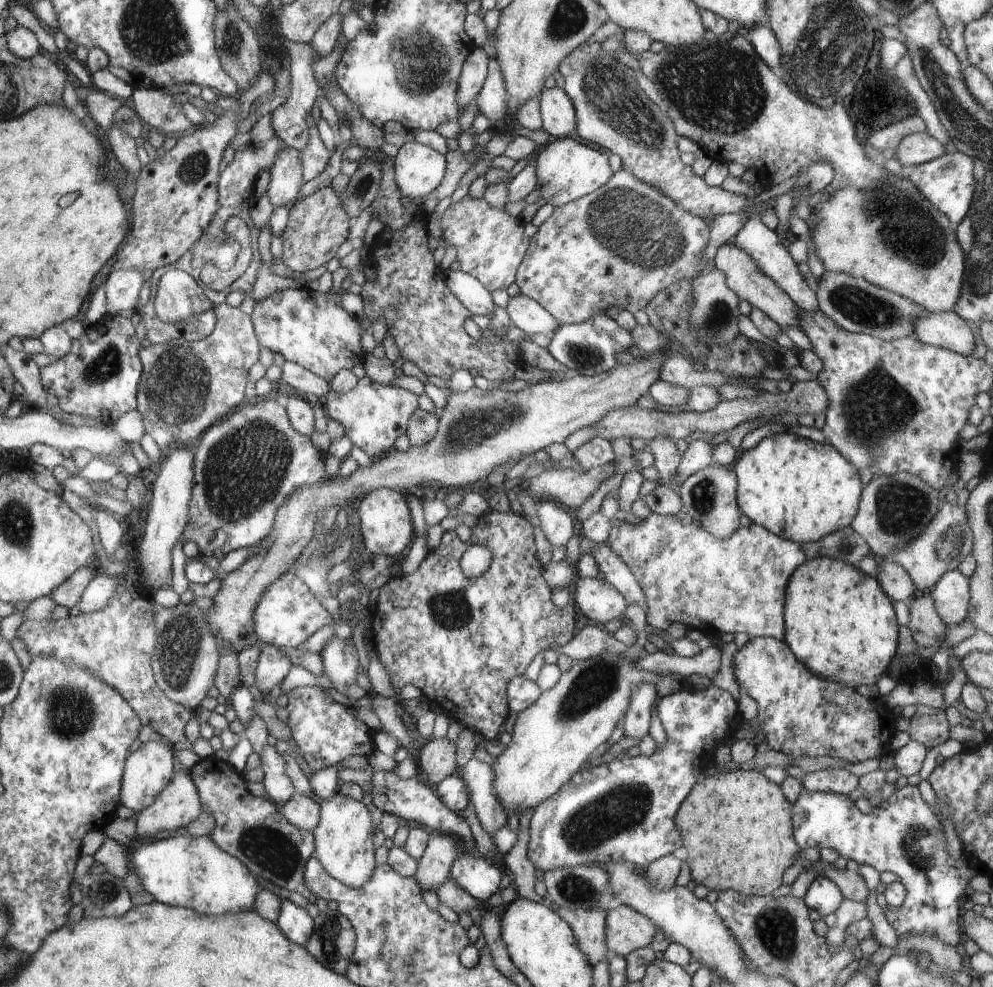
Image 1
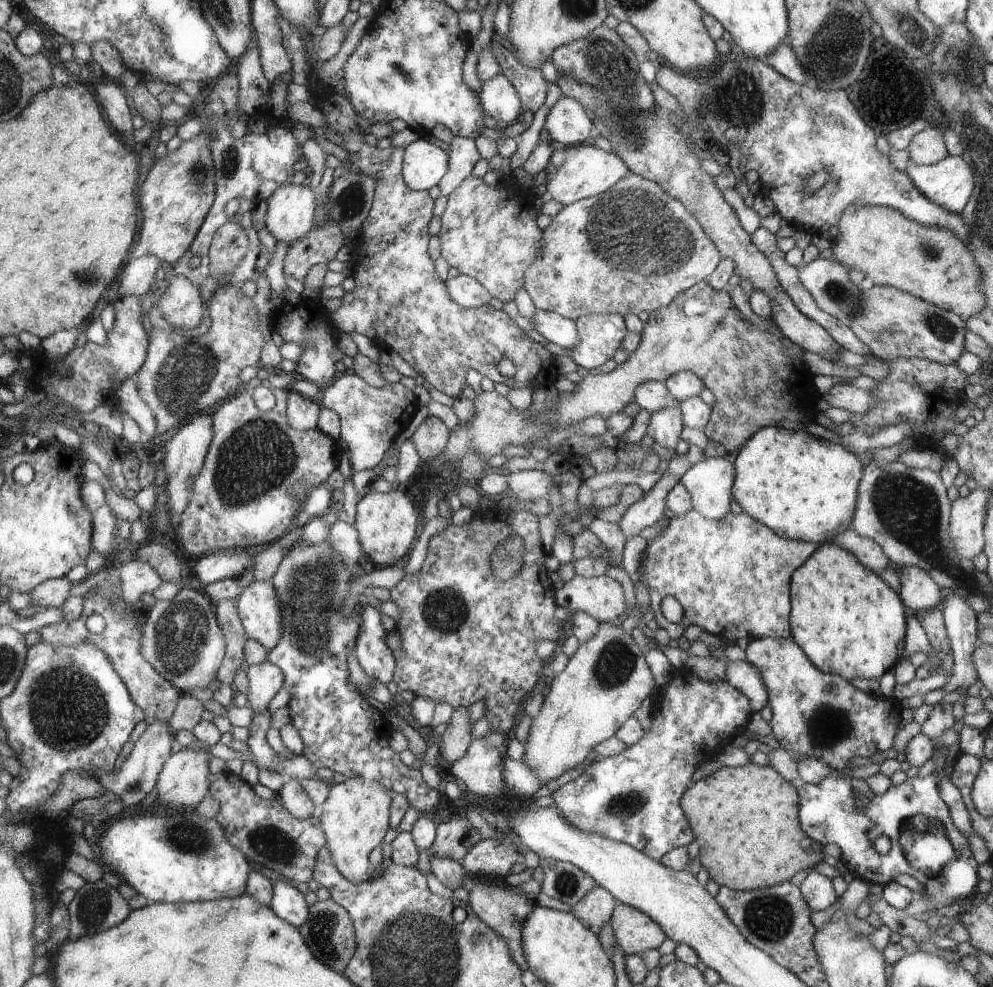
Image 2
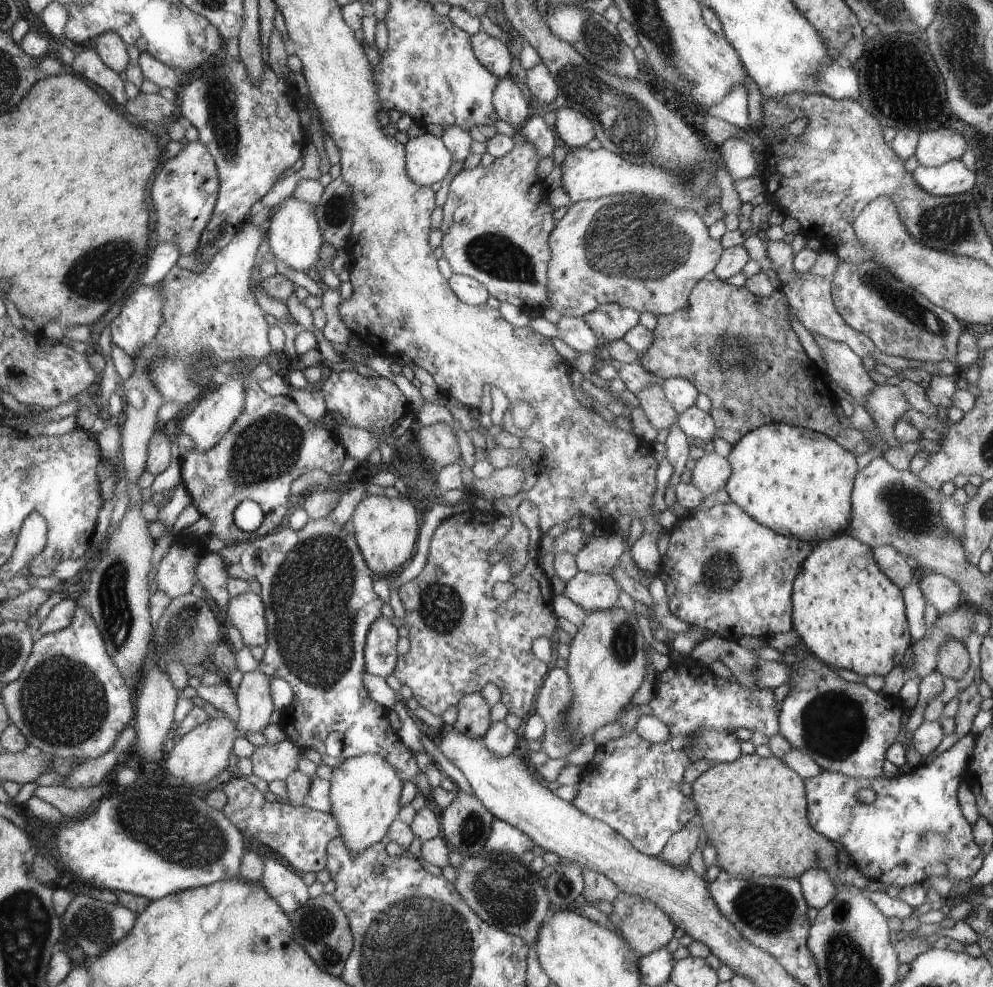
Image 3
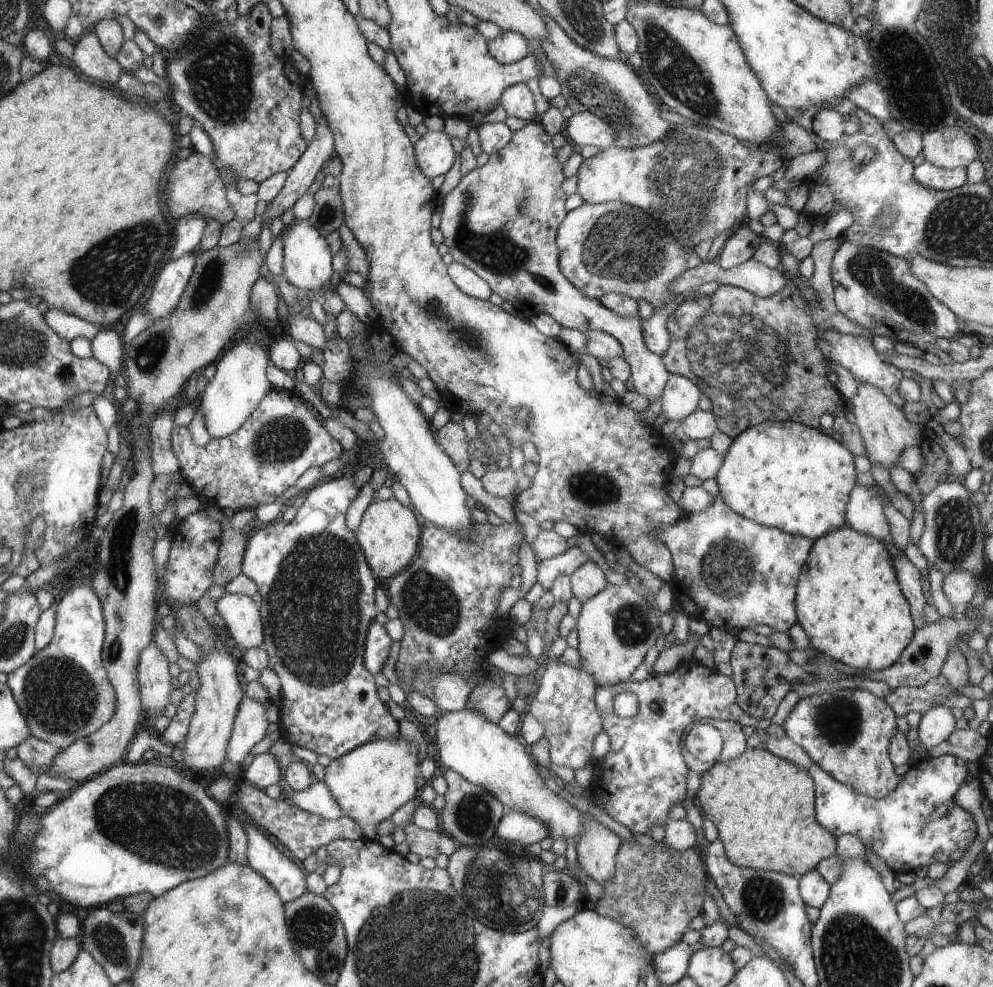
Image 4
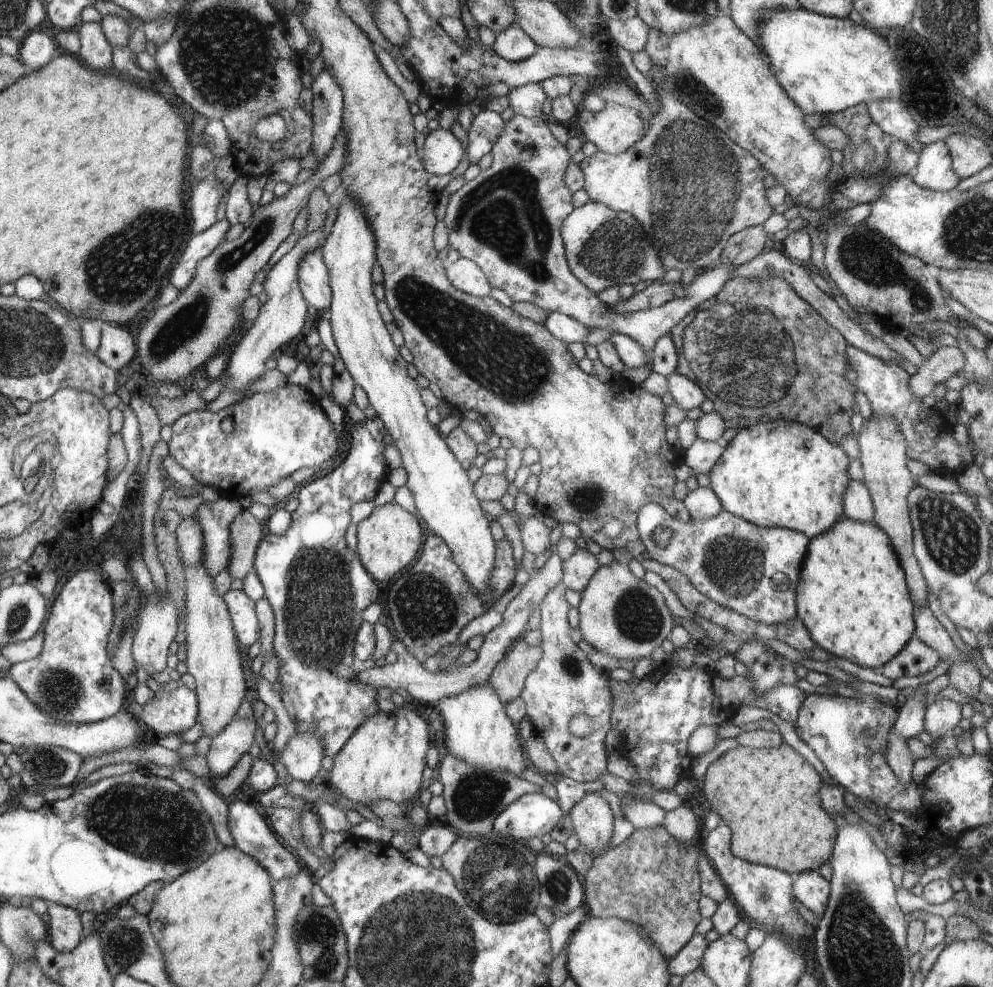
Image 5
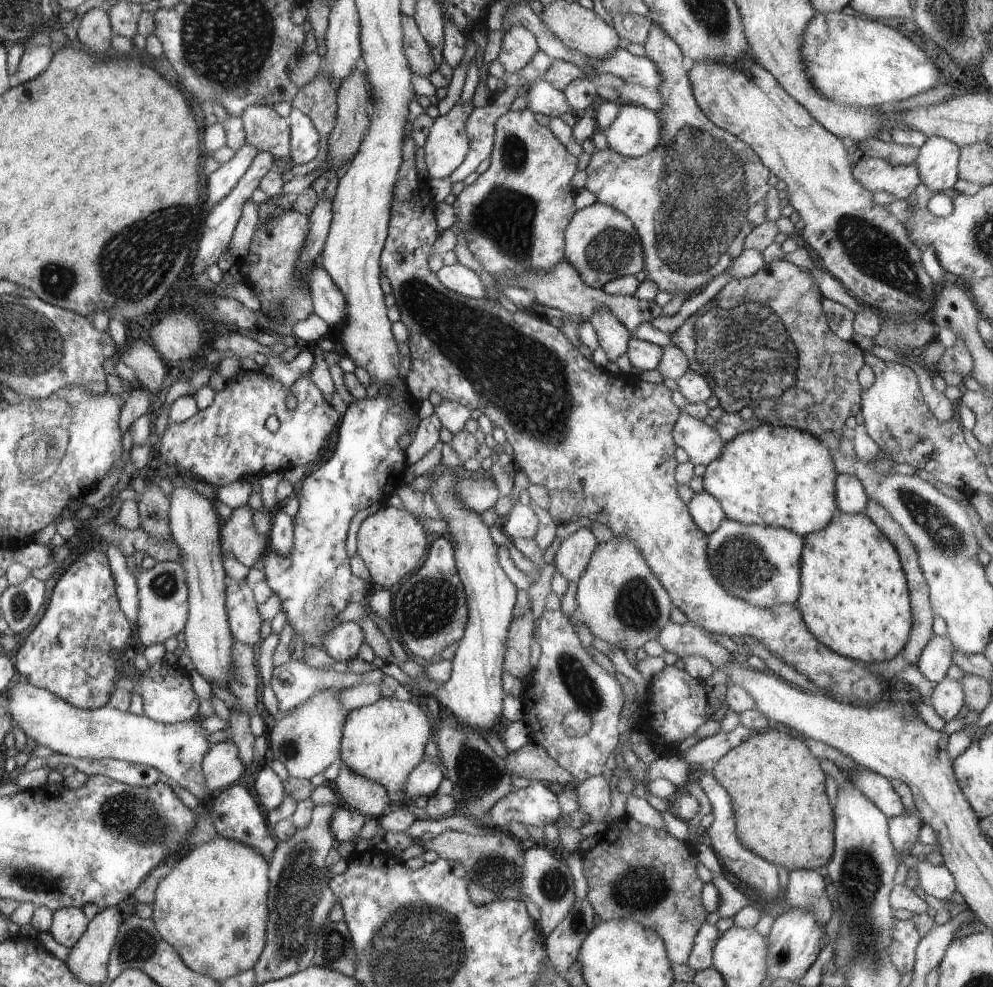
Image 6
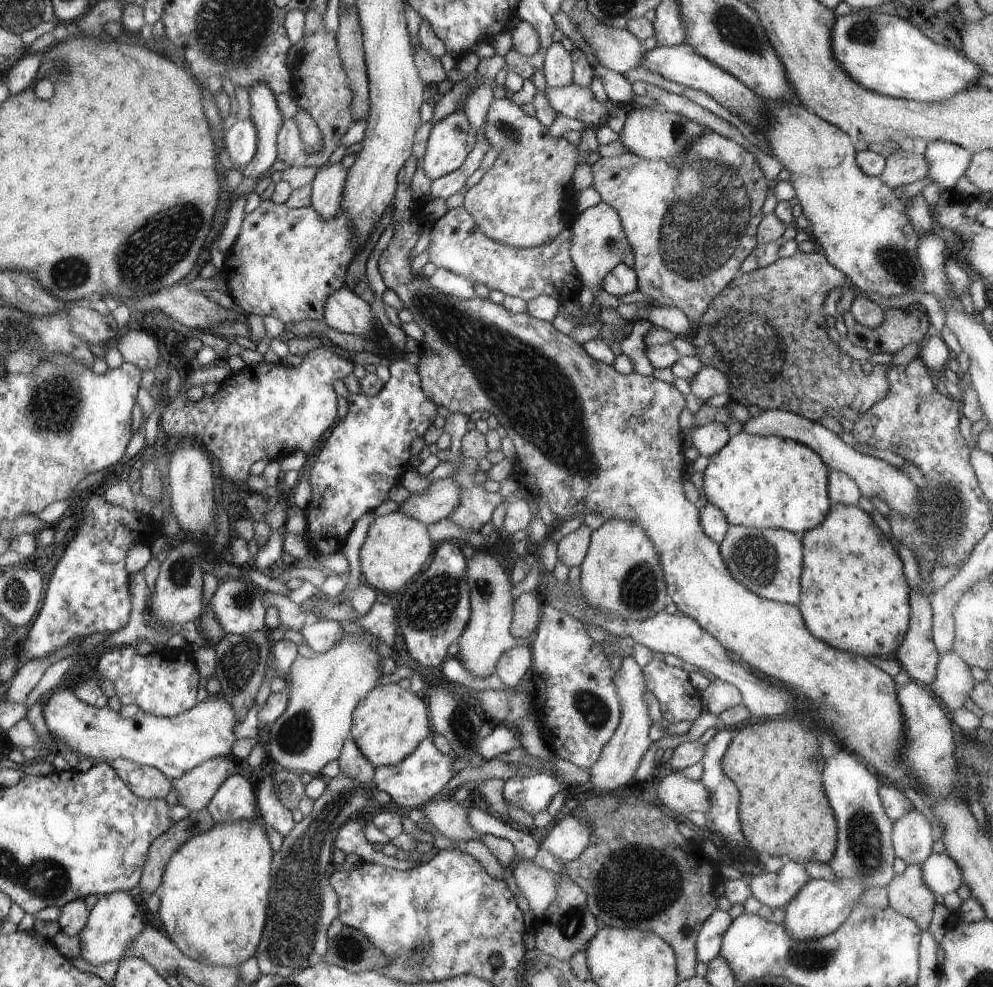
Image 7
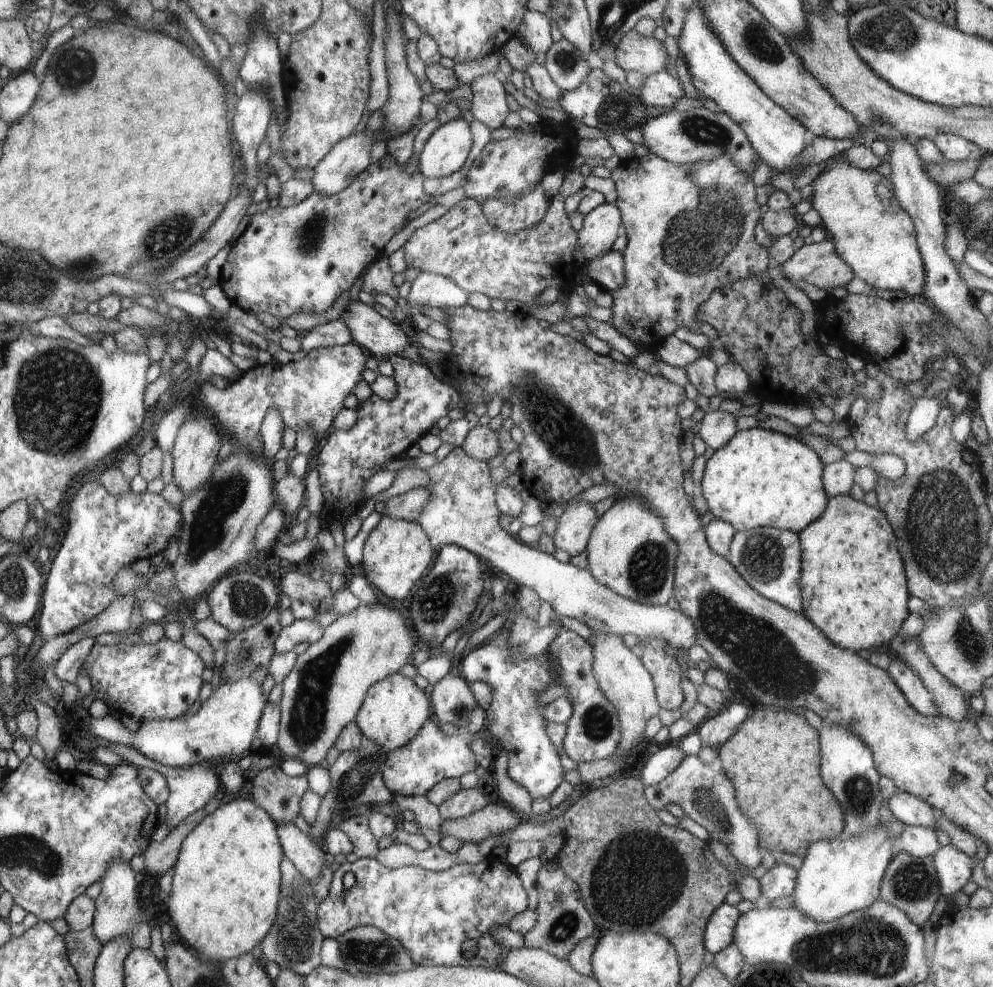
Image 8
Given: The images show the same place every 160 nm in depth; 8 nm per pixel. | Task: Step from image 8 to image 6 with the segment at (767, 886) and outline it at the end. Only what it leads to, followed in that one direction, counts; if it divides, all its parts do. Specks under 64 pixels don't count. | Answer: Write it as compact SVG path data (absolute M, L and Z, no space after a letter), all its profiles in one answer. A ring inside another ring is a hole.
M812 869L789 871L786 902L793 907L811 911L825 929L832 918L832 902L826 891L824 878Z

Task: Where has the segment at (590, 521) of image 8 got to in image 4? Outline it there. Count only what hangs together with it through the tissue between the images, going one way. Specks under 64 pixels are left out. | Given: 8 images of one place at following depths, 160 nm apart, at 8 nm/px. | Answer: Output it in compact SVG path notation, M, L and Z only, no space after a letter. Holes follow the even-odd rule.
M591 560L571 574L572 594L581 603L602 592L609 584L606 580L606 572Z

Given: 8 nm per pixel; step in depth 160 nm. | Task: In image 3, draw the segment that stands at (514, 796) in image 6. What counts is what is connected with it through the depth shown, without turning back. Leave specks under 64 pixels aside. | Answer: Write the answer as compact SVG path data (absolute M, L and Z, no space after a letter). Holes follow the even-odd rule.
M494 819L485 842L483 855L490 853L508 853L520 857L534 846L533 840L521 830L510 826L510 823Z

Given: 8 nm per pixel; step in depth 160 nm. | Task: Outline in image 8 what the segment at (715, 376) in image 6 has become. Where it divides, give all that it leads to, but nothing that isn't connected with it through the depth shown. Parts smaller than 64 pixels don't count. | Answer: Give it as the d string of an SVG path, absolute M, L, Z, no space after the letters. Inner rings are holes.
M827 237L823 242L808 241L780 266L784 276L796 285L799 280L820 288L828 294L832 288L846 287L854 279L850 266L838 256L835 242ZM758 274L758 278L738 280L733 284L724 286L716 290L706 302L698 306L696 310L698 322L706 323L716 329L718 339L724 344L724 351L730 354L739 366L744 368L744 372L752 380L752 394L757 394L759 398L781 403L806 403L812 392L816 392L818 397L831 396L834 399L854 394L858 399L864 398L866 402L878 400L882 396L880 382L876 378L866 378L862 384L856 382L854 373L845 360L832 359L822 350L822 344L816 344L812 338L808 338L802 332L800 311L786 298L784 292L774 285L774 280L769 274Z

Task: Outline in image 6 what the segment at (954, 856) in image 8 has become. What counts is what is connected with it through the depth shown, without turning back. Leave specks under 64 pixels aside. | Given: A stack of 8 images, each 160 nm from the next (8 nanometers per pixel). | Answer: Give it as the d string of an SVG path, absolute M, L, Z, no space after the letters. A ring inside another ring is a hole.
M927 860L916 862L919 888L924 897L948 901L956 890L955 878L945 866L933 866Z

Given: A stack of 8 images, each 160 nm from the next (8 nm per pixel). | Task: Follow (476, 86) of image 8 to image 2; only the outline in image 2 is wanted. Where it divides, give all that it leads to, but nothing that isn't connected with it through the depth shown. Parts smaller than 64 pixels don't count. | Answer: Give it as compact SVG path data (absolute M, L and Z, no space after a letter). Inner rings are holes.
M466 177L464 182L448 195L446 209L441 216L441 229L437 234L440 238L441 256L447 260L450 267L456 267L460 274L478 279L494 298L503 303L514 300L525 284L526 270L541 256L543 230L537 226L537 218L528 214L530 206L525 194L516 190L507 192L500 186L498 189L492 189L480 177ZM666 407L652 413L647 433L662 448L676 450L680 433L684 430L680 407Z

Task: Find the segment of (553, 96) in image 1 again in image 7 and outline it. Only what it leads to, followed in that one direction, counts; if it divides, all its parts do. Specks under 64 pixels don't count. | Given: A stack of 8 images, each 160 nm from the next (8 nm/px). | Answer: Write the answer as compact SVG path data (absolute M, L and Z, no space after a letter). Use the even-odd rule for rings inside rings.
M632 106L629 108L626 124L618 136L629 155L643 160L659 161L682 153L696 137L703 133L704 129L706 128L700 123L693 123L690 119L662 111L660 108Z

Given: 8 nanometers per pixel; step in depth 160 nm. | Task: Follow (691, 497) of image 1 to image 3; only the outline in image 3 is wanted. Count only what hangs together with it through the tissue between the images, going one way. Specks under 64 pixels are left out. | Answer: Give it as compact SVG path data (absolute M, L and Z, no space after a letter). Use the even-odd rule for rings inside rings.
M718 453L697 456L696 464L691 468L691 480L696 489L705 497L724 488L731 475L731 464L726 457Z

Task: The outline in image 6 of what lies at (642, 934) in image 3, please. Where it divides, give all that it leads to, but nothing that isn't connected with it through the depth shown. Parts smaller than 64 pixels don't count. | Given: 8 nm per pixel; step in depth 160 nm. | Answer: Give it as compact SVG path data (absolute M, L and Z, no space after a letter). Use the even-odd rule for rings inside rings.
M627 812L615 821L616 829L612 829L613 832L598 833L596 846L587 851L584 859L583 871L589 884L587 901L595 910L597 920L636 921L646 928L655 930L665 944L671 964L685 966L696 933L706 922L708 915L701 903L701 892L705 884L696 873L695 865L698 862L696 851L689 842L676 839L666 830L643 825Z

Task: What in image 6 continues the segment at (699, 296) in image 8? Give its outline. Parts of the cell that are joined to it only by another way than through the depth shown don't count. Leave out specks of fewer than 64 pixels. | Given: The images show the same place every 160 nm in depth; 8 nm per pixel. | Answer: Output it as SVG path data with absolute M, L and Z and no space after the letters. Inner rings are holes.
M653 23L653 28L643 46L645 56L657 65L658 72L662 77L661 83L656 88L663 100L663 107L656 113L661 118L659 143L641 157L623 157L610 148L596 151L592 154L589 164L585 169L587 174L585 189L594 193L598 201L619 210L634 223L639 237L641 238L640 242L645 254L645 269L647 270L646 280L652 280L652 282L655 282L659 286L660 290L667 290L672 293L673 296L678 293L686 293L690 298L700 293L716 276L724 273L725 270L735 262L735 258L740 256L745 249L743 242L746 236L754 230L754 227L757 227L768 219L766 215L766 194L768 194L768 190L772 187L774 176L772 176L768 168L762 164L759 156L745 142L742 142L734 135L730 135L729 132L726 132L724 129L718 128L707 115L702 112L692 92L692 87L687 75L687 61L685 60L682 50L680 50L680 47L674 40L658 25Z

